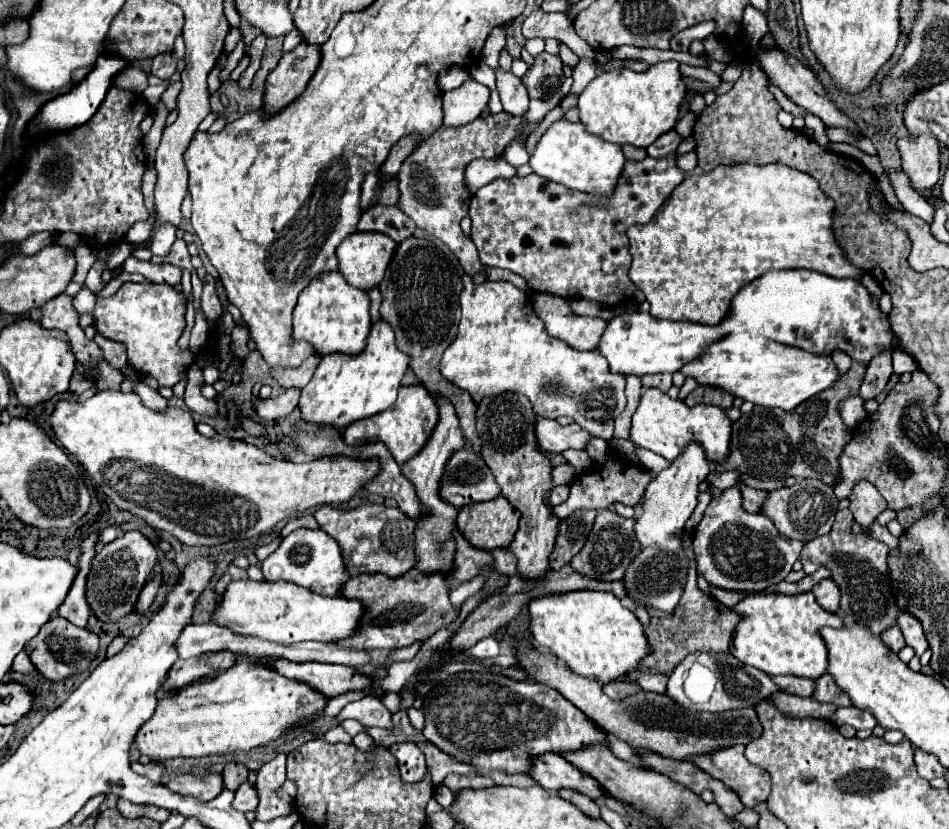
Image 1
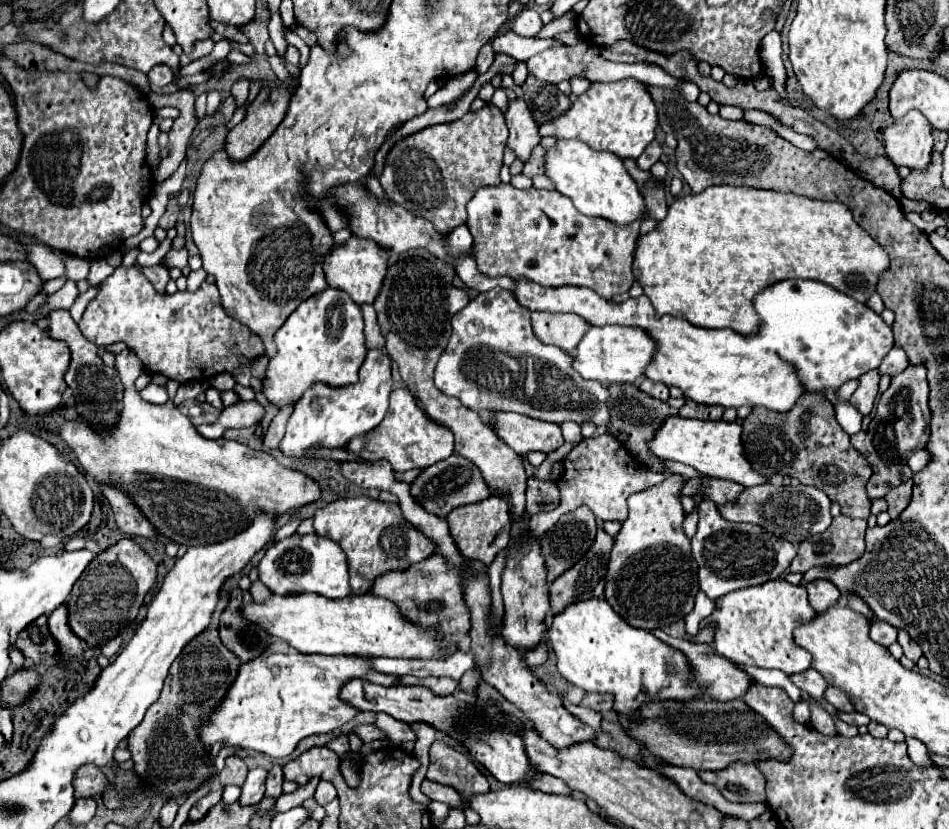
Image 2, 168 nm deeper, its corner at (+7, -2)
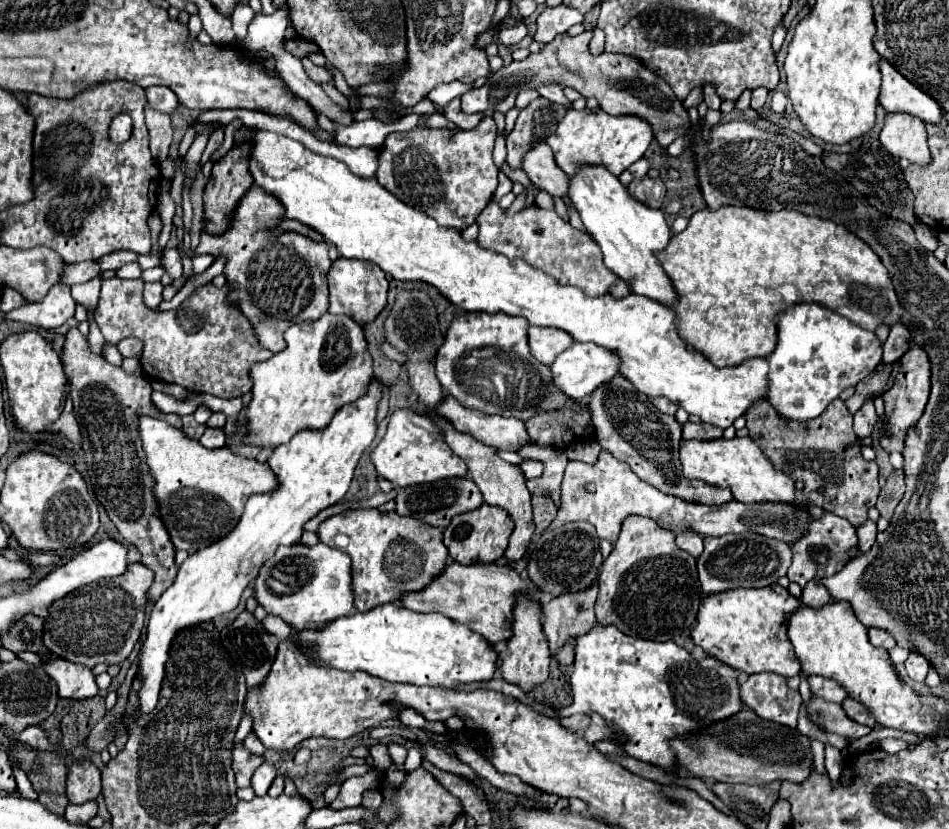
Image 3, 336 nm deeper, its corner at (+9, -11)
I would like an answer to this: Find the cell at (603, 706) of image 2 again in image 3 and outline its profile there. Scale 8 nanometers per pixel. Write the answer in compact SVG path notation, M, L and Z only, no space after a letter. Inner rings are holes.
M572 714L568 718L562 718L560 724L564 728L570 728L572 732L584 732L590 726L590 716L588 714Z

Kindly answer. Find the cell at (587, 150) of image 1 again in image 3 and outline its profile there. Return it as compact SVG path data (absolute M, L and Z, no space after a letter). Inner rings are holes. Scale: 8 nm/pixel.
M582 164L578 168L578 172L570 178L570 186L568 186L568 198L572 200L574 208L578 210L580 218L582 218L582 224L584 228L588 230L588 234L594 236L594 240L600 244L602 248L602 254L604 254L604 264L616 272L624 282L632 282L632 290L636 294L642 294L642 296L648 296L648 298L654 298L666 306L670 306L674 300L676 300L676 292L670 284L670 280L666 278L664 270L660 268L660 262L658 258L654 256L656 250L662 250L666 248L668 240L670 240L670 228L664 220L664 214L662 210L656 210L656 208L650 208L638 200L634 200L626 186L618 180L618 176L614 176L606 166L588 166L588 164Z

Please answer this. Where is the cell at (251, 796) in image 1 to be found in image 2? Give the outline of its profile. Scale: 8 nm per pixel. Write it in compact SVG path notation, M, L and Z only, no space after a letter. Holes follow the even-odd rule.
M254 767L248 771L248 777L242 785L242 795L240 803L242 805L256 805L264 797L264 783L268 777L268 769L264 767Z

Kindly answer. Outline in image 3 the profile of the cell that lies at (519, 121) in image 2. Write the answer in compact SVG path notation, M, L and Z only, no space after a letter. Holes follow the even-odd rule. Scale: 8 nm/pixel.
M534 144L534 148L526 152L522 156L522 170L538 188L546 190L548 194L566 196L568 176L556 166L548 144Z

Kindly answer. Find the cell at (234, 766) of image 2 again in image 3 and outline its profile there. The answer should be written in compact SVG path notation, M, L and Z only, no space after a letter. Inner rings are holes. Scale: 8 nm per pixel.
M242 744L234 746L234 750L232 750L232 770L234 770L234 776L236 776L236 786L238 788L250 786L250 776L254 774L254 770L260 764L262 764L262 758L250 756L250 752L246 752L242 748Z

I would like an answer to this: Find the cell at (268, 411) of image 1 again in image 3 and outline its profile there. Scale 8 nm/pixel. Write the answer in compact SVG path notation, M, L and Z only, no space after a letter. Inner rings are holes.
M206 428L200 438L200 444L206 448L222 448L224 438L226 438L226 434L222 428Z

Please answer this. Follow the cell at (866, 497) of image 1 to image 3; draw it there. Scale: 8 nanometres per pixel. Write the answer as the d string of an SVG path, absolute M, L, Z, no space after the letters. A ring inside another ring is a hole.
M760 400L746 410L746 428L776 470L804 482L804 498L810 504L846 518L852 526L866 522L866 512L876 504L878 466L860 454L860 440L852 432L852 414L842 400L834 400L816 420L786 420L768 400ZM820 458L820 460L818 460ZM804 462L812 464L808 468Z

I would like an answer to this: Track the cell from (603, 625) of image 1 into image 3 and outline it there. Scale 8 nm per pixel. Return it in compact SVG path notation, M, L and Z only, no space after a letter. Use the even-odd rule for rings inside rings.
M594 624L586 634L574 638L574 664L572 666L574 666L574 670L570 674L570 688L572 688L574 702L572 702L572 706L568 706L568 716L576 714L576 712L596 712L596 714L600 714L606 720L606 724L614 728L614 739L612 740L617 741L618 744L620 744L621 740L621 745L624 746L624 750L626 750L628 756L632 756L636 760L642 760L642 762L650 762L650 764L662 766L664 770L676 770L676 756L674 756L674 752L668 746L670 738L674 738L674 736L686 736L686 734L694 732L694 730L698 730L698 728L702 728L706 724L712 724L714 720L724 720L726 716L732 716L734 712L738 712L740 706L742 706L742 700L738 696L738 684L736 684L738 672L734 668L730 668L730 666L726 666L720 660L710 658L710 656L698 662L684 648L676 646L674 640L670 640L670 642L652 642L652 640L642 640L642 638L626 636L626 634L622 634L614 626Z

